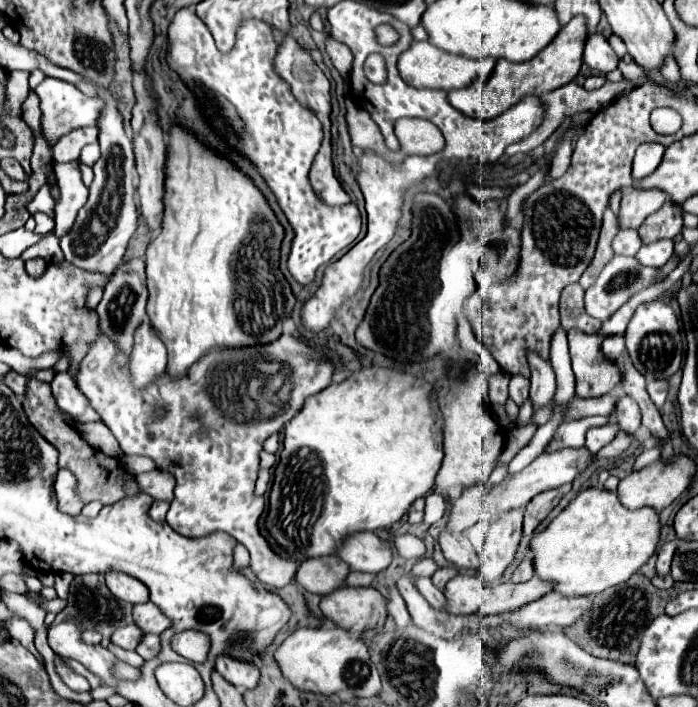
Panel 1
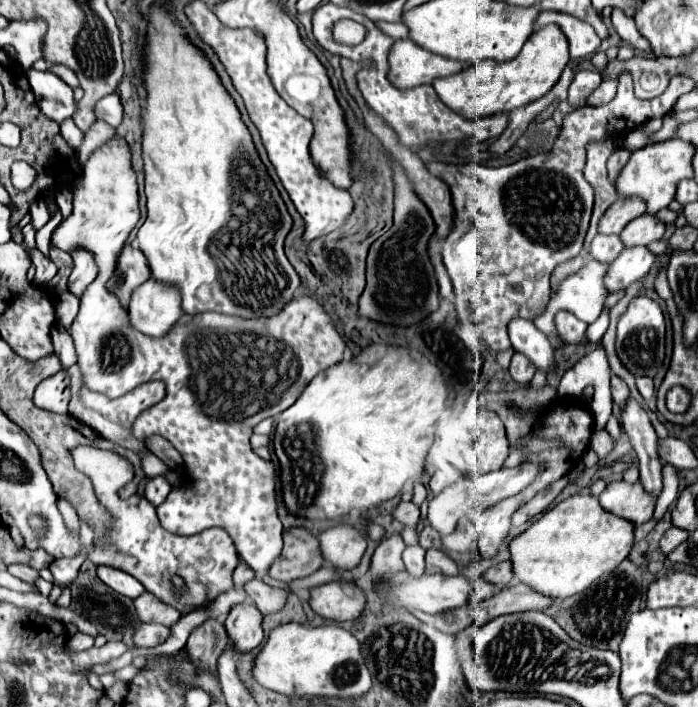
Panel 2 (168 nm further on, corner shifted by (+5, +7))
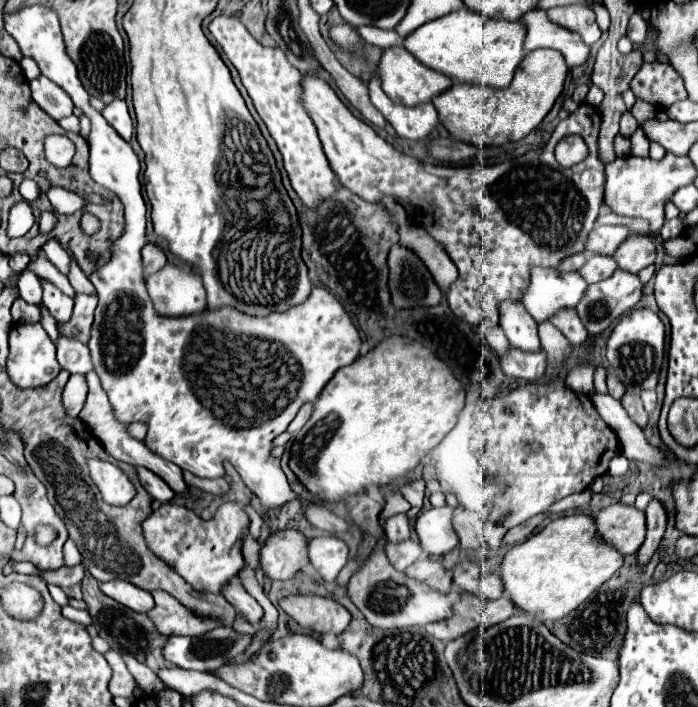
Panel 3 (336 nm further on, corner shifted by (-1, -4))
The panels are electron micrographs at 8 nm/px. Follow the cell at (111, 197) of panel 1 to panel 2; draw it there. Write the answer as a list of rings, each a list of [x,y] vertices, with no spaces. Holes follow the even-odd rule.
[[[74,251],[72,259],[74,259],[74,271],[68,279],[68,291],[80,299],[86,287],[96,279],[98,267],[94,263],[92,253],[86,253],[86,251]]]

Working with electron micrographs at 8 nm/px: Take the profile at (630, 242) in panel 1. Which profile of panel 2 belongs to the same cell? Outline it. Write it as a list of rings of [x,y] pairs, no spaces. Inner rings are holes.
[[[596,235],[590,245],[590,255],[600,263],[612,263],[622,249],[624,245],[618,235]]]

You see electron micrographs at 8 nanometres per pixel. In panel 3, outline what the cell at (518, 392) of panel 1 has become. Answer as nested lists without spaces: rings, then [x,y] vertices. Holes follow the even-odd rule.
[[[510,348],[508,356],[500,360],[504,374],[512,378],[520,378],[526,382],[538,382],[544,376],[546,370],[546,354],[530,354],[530,352],[520,352],[516,348]]]

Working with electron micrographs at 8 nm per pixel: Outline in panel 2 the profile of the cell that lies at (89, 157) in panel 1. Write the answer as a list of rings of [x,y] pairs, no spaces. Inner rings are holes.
[[[70,119],[70,121],[64,121],[62,125],[60,125],[60,133],[62,133],[62,137],[74,147],[74,149],[78,149],[78,145],[82,143],[82,131],[76,127],[76,123]]]

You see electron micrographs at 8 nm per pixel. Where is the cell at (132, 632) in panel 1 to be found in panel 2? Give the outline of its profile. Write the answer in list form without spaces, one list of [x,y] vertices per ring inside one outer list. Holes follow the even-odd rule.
[[[144,623],[136,629],[134,633],[134,643],[138,647],[146,647],[152,649],[160,643],[164,643],[170,637],[170,627],[166,625],[158,625],[158,623]]]

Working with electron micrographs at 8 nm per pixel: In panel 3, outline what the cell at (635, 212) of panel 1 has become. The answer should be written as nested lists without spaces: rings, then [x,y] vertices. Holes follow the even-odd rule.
[[[598,226],[594,228],[594,232],[588,236],[588,244],[586,244],[586,254],[604,254],[604,256],[612,256],[618,246],[626,240],[628,236],[628,228],[626,226]]]

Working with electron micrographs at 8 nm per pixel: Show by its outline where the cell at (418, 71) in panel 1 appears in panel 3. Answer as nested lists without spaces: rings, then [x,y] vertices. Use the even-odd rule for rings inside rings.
[[[392,46],[388,50],[384,50],[382,60],[380,60],[380,78],[382,78],[382,90],[398,104],[404,106],[416,106],[422,102],[432,100],[434,96],[438,96],[440,92],[444,92],[450,84],[452,78],[448,78],[446,74],[440,74],[428,66],[424,66],[422,62],[418,62],[406,48],[402,46]]]

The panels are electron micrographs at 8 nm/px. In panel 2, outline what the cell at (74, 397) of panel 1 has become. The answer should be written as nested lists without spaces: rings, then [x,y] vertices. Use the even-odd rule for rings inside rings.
[[[72,365],[68,369],[70,377],[72,377],[72,401],[70,401],[70,415],[78,417],[82,423],[90,425],[100,437],[106,437],[134,453],[142,453],[146,451],[146,445],[142,441],[138,441],[134,435],[132,435],[132,423],[134,419],[148,407],[152,407],[154,403],[162,401],[164,397],[164,385],[162,381],[150,381],[150,383],[144,383],[140,387],[136,387],[132,393],[120,397],[120,399],[110,399],[106,395],[100,395],[100,393],[94,393],[90,389],[86,389],[86,385],[82,385],[82,373],[78,369],[78,365]]]

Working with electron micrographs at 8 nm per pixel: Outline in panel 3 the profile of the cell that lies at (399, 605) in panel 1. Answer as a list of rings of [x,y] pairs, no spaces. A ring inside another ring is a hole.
[[[398,514],[398,516],[392,516],[388,518],[386,522],[386,538],[390,544],[400,544],[404,540],[410,538],[410,522],[406,518],[406,514]]]

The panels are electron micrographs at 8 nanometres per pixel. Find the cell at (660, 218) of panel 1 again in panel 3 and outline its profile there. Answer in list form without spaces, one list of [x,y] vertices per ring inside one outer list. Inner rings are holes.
[[[630,234],[614,252],[614,258],[620,270],[640,272],[642,268],[646,268],[656,260],[656,244],[650,236]]]

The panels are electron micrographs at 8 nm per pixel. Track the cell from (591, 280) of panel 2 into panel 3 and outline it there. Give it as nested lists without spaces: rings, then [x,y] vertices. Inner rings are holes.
[[[532,268],[530,286],[524,292],[524,308],[536,322],[548,322],[564,308],[576,308],[588,282],[578,272],[560,272],[556,268]]]

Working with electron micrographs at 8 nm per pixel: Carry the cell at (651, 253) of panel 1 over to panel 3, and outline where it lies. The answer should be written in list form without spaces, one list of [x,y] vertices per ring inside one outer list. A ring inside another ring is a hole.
[[[616,270],[608,280],[588,286],[588,296],[580,304],[578,314],[590,334],[600,334],[618,316],[634,308],[642,298],[644,284],[638,274]]]

